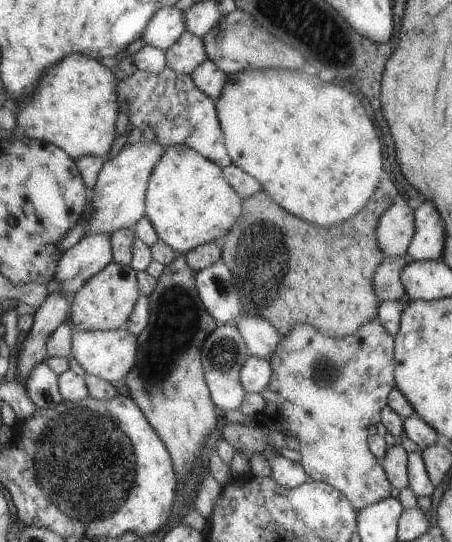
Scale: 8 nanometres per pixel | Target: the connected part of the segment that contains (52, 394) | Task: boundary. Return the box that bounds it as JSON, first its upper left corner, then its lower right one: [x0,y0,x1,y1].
[26,362,64,408]

